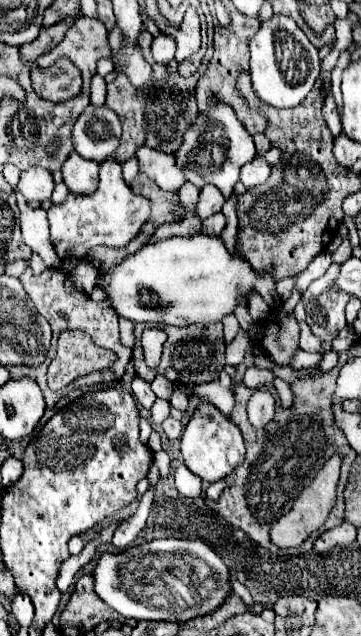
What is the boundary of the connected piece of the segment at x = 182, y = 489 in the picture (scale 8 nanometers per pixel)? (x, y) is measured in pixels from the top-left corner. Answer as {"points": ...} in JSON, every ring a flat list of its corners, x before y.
{"points":[[179,464,175,468,175,486,179,490,181,496,189,498,189,496,199,496,201,494,201,478,195,476,185,464]]}

